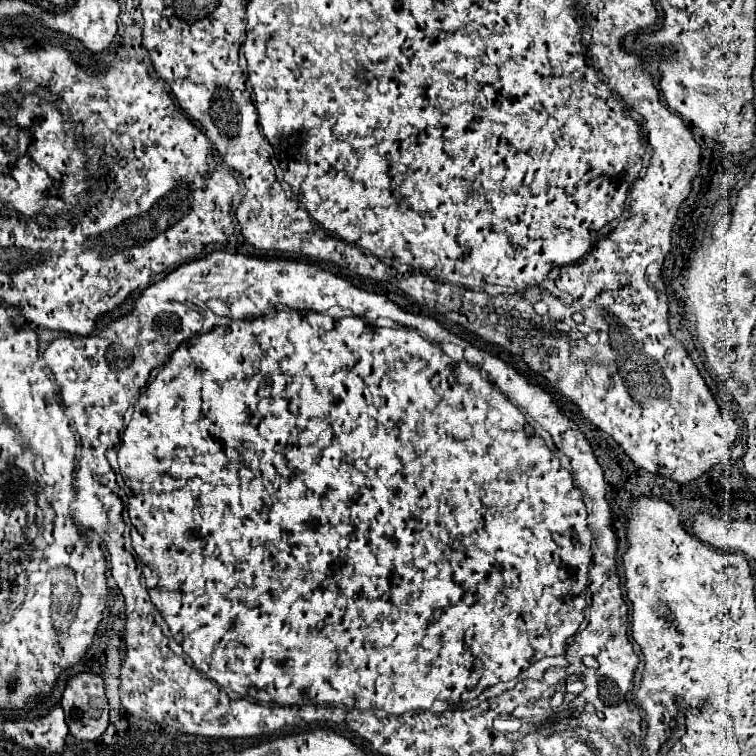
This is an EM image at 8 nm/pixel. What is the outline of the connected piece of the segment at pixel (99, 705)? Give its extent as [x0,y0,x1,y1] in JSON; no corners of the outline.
[61,674,109,740]

